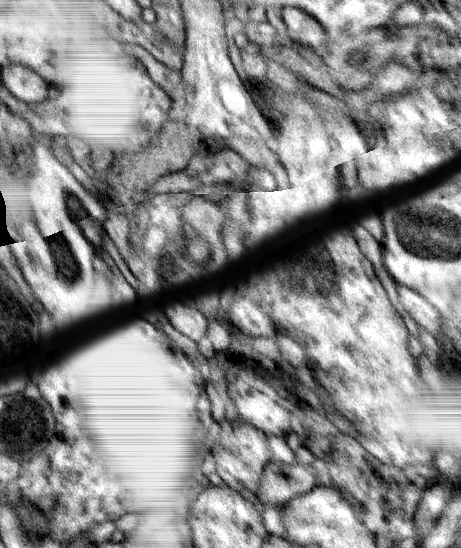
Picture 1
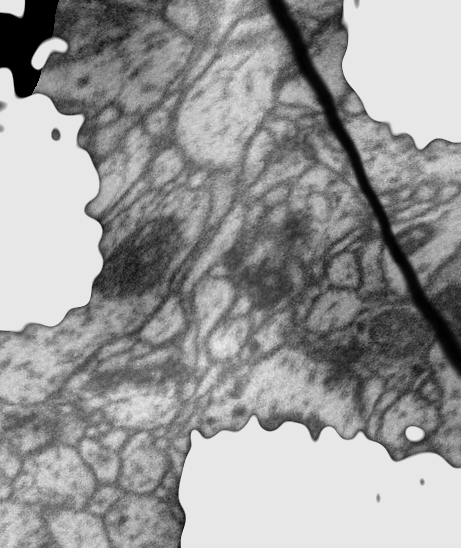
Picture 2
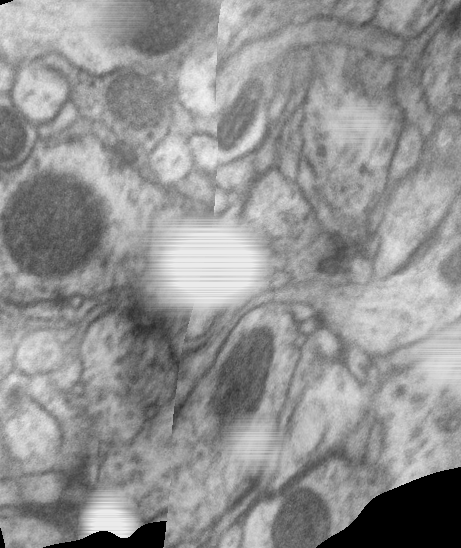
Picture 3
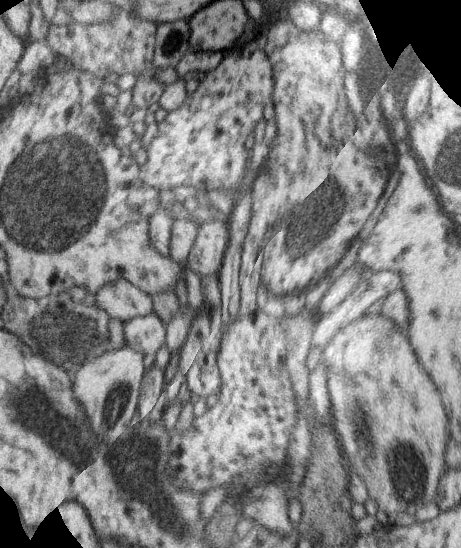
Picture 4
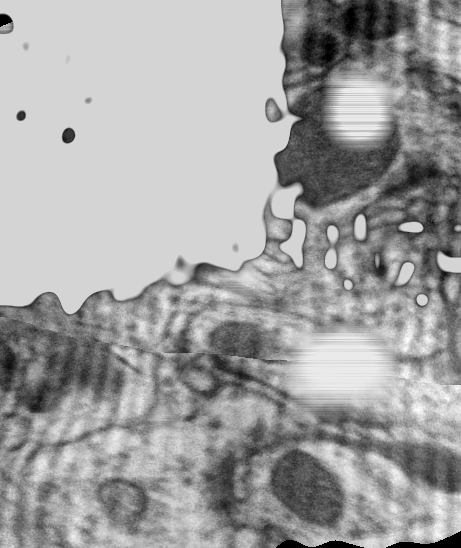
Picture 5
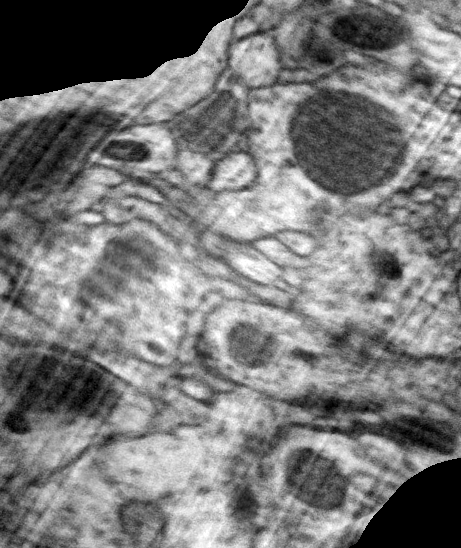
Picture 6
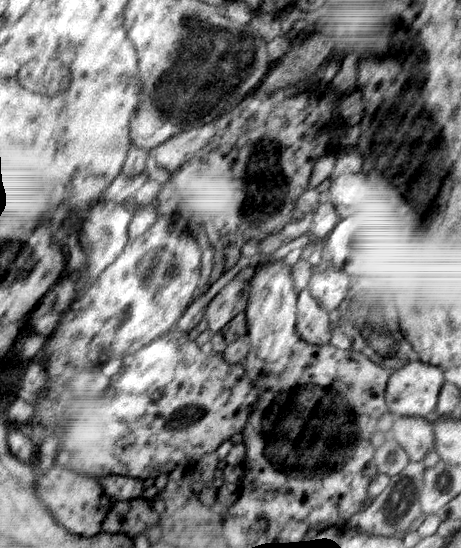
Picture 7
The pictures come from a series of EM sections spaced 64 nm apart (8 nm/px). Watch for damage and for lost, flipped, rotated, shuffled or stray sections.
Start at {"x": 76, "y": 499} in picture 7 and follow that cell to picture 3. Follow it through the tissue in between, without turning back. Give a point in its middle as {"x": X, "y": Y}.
{"x": 31, "y": 434}

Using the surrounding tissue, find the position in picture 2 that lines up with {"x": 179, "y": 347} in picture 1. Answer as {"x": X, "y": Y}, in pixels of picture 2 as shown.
{"x": 229, "y": 376}

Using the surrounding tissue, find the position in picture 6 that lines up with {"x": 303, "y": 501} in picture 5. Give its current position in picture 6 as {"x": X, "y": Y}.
{"x": 315, "y": 493}

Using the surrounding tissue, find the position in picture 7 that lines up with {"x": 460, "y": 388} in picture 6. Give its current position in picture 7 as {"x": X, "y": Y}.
{"x": 28, "y": 444}

